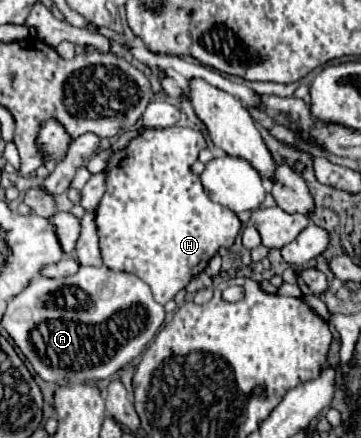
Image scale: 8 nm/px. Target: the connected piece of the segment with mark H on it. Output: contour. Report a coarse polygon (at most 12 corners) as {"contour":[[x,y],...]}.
{"contour":[[198,129],[114,151],[104,265],[162,305],[242,231],[192,163]]}

